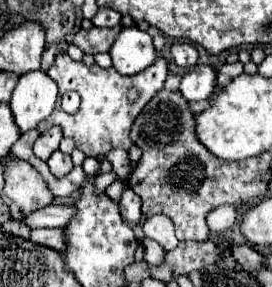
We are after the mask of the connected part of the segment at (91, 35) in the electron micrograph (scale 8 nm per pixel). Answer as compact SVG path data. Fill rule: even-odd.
M94 26L90 30L80 28L74 34L72 44L78 46L84 54L92 54L92 56L98 52L108 52L120 30L122 30L122 26L114 26L114 28L96 28Z

